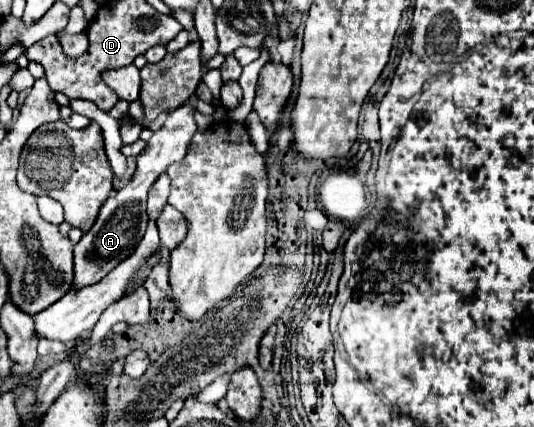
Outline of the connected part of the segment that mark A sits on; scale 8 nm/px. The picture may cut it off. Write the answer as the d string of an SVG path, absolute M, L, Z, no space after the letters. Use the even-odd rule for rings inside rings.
M191 105L171 111L167 121L163 123L163 127L159 131L155 131L149 141L145 141L147 145L137 155L137 167L135 167L131 181L103 203L95 225L75 245L75 283L73 283L73 287L85 287L85 285L97 283L113 267L117 267L117 263L121 263L123 259L127 259L133 253L133 249L145 235L145 227L147 227L147 191L157 181L157 177L167 171L167 167L171 163L177 163L185 157L191 137L197 131L193 113L195 113L195 109Z

